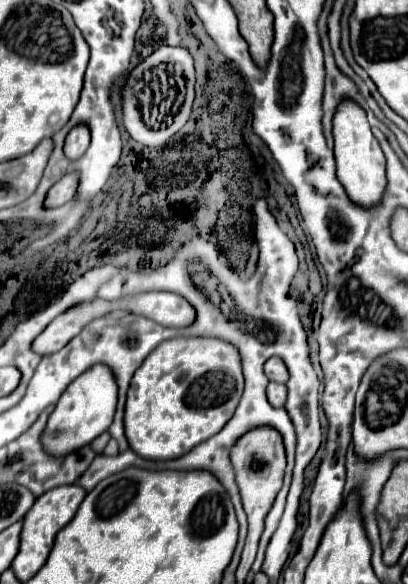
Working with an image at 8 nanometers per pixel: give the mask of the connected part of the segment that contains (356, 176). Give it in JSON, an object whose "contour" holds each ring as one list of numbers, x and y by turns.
{"contour":[[343,101,333,119,333,137,335,137,335,159,337,159,337,179,345,187,351,203,371,209,381,203,387,177,385,177,385,155,371,133,367,115,353,101]]}

